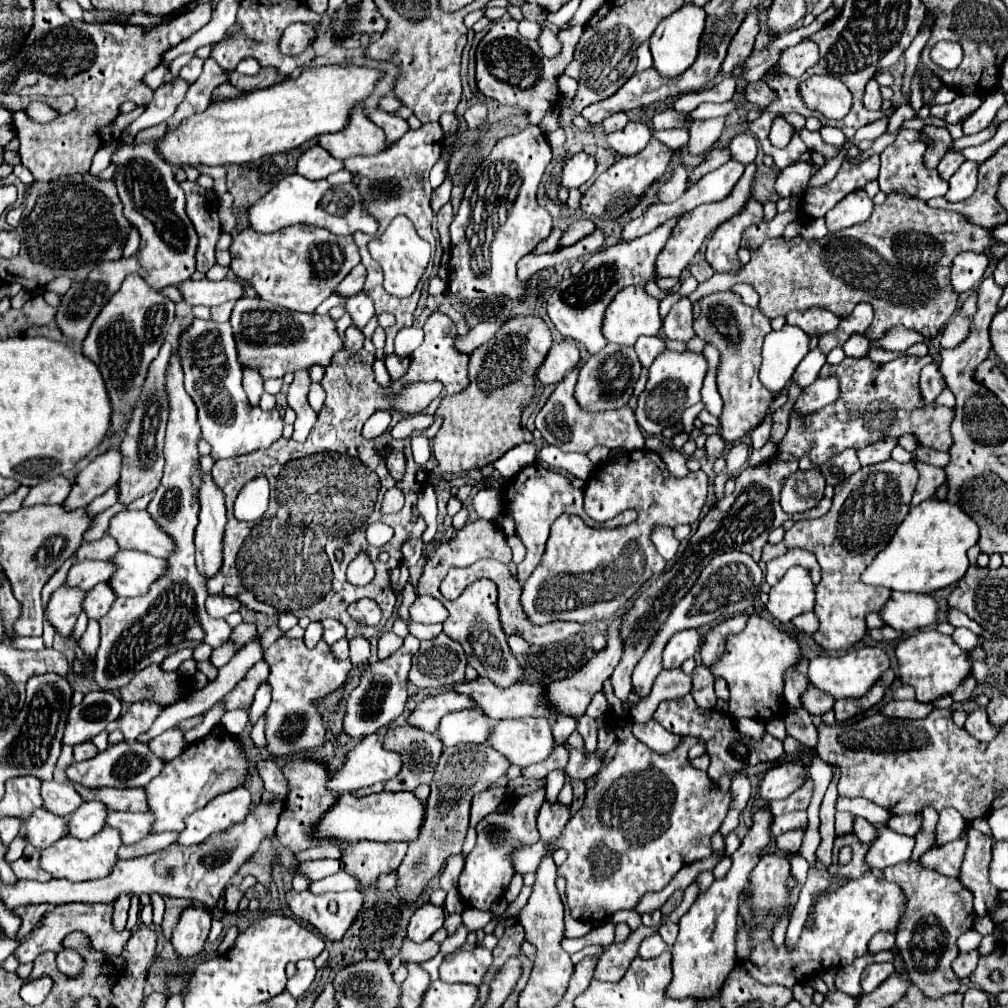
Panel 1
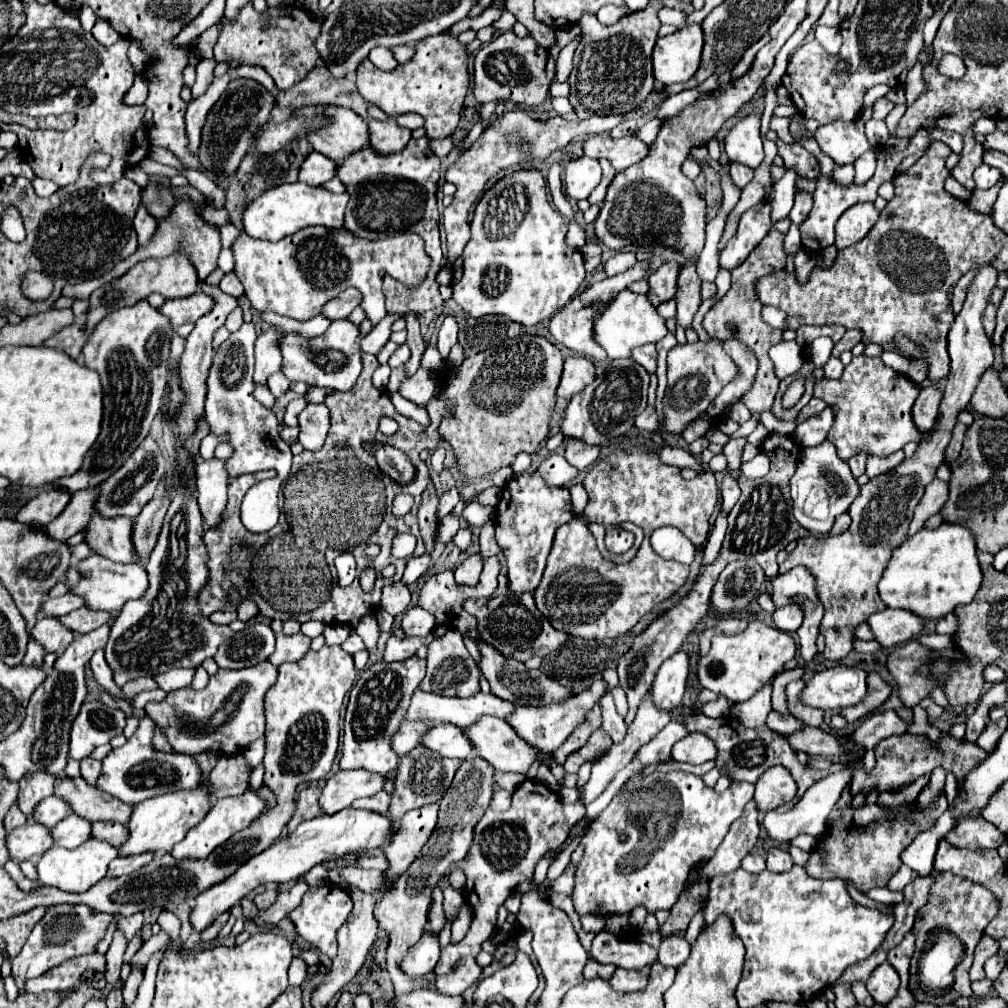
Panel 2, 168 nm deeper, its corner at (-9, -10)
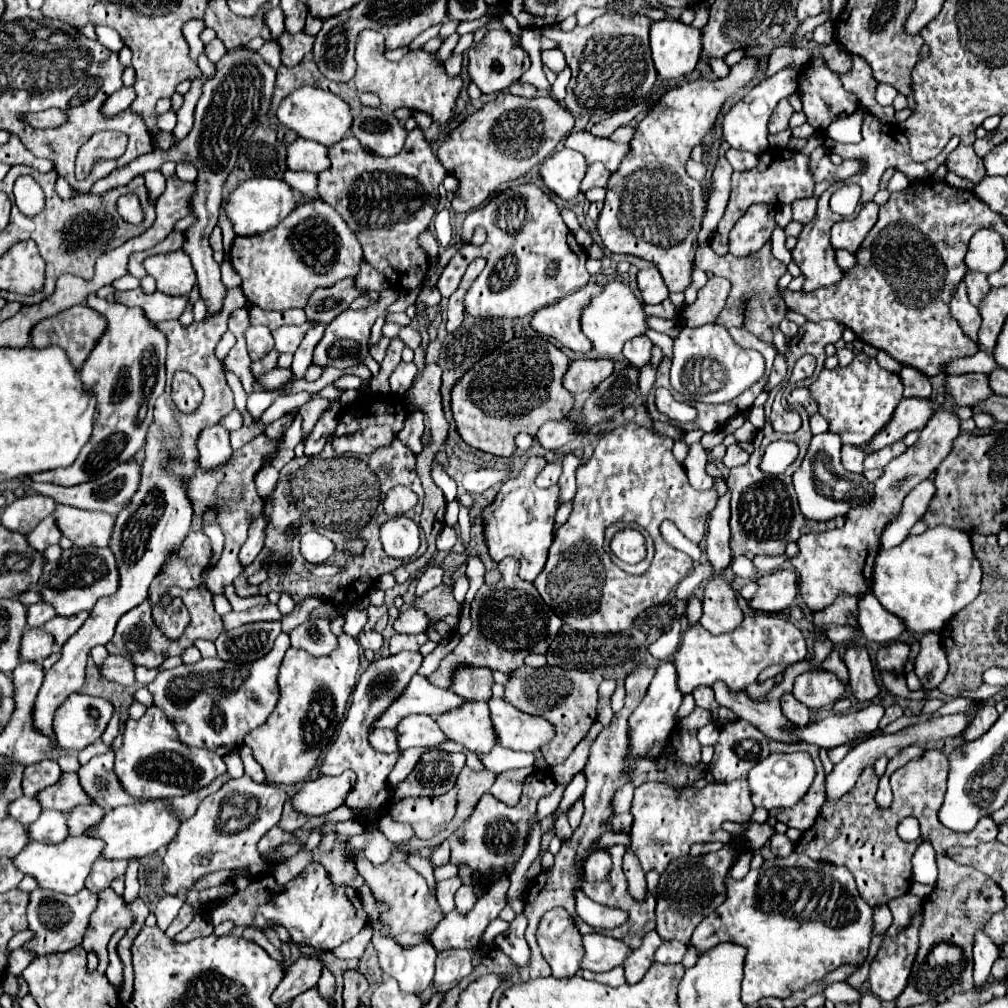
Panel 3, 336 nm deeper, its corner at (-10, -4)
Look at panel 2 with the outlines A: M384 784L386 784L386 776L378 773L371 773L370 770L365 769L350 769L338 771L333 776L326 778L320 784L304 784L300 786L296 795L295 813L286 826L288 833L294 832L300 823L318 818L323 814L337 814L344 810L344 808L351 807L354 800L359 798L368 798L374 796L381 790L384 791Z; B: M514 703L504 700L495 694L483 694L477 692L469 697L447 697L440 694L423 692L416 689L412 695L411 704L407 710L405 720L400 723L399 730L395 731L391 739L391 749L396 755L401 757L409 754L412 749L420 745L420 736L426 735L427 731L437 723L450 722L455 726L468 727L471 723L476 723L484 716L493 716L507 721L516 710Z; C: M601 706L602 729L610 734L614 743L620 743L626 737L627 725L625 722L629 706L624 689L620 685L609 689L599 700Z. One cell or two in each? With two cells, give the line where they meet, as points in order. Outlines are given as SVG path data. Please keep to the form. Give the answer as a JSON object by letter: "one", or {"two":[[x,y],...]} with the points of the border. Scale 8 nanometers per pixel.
{"A":{"two":[[321,786],[318,804],[324,813]]},"B":{"two":[[405,720],[430,720],[435,723]]},"C":{"two":[[609,692],[615,705],[615,710],[624,719]]}}

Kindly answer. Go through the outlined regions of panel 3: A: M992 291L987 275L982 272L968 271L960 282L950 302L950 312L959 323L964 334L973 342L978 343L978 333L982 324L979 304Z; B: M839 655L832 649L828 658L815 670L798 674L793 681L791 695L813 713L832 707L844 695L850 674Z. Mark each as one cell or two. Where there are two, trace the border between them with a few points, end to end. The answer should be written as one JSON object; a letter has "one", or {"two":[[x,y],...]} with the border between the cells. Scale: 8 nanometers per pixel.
{"A":{"two":[[962,282],[965,284],[968,299],[977,307]]},"B":{"two":[[816,668],[832,671],[846,682]]}}

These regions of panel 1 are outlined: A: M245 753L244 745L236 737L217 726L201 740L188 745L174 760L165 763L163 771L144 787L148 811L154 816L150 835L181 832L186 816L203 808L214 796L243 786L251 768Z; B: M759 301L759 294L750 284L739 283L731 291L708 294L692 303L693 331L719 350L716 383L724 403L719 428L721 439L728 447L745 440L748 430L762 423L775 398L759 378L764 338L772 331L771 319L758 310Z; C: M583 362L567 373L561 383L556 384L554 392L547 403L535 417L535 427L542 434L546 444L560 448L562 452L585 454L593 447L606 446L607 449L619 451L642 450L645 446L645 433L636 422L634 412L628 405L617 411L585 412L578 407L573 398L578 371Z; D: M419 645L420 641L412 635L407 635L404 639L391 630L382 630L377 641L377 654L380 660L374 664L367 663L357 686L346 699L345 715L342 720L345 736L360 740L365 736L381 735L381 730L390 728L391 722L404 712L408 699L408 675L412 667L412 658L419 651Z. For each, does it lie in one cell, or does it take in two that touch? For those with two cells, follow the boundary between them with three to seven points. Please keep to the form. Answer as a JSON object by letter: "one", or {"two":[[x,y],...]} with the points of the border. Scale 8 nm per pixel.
{"A":"one","B":{"two":[[731,291],[734,291],[745,303],[757,307]]},"C":"one","D":{"two":[[404,639],[396,650],[380,659]]}}

